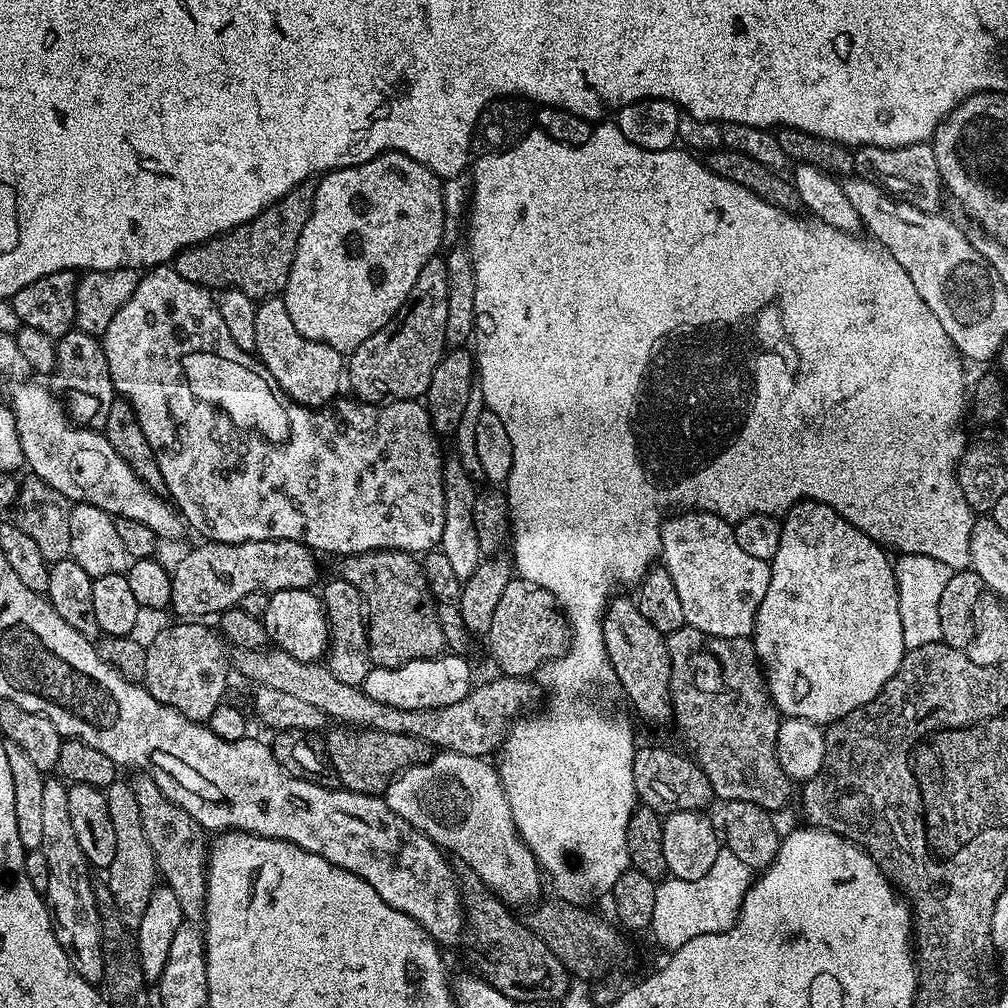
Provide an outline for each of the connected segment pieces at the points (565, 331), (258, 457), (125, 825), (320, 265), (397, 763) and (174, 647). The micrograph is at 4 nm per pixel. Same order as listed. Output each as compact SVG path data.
M616 122L608 123L597 123L593 127L590 142L586 142L582 146L566 146L562 142L554 142L554 138L550 138L545 132L532 130L510 150L477 155L470 168L470 173L472 172L472 176L470 175L470 215L466 220L466 247L474 262L474 310L476 311L474 359L478 386L484 395L487 411L498 414L498 418L502 418L502 422L508 427L510 446L514 454L514 462L510 466L510 474L506 481L510 513L510 549L512 548L510 556L514 561L515 571L523 579L534 582L538 586L550 590L550 594L554 594L554 598L560 603L561 612L568 618L570 633L568 651L563 652L558 659L551 660L549 664L544 665L538 673L539 687L541 689L548 688L549 694L552 695L548 700L548 709L545 710L544 716L525 715L523 718L517 719L502 745L504 761L499 761L498 764L500 785L506 790L506 798L512 803L514 826L520 837L523 838L525 846L536 853L536 862L540 865L543 875L547 879L548 876L552 879L552 884L556 887L555 895L559 899L579 905L588 902L584 900L598 895L599 892L611 893L614 882L618 882L618 878L622 878L622 874L630 867L626 850L626 830L633 812L638 807L634 770L632 769L638 741L630 733L624 732L623 726L615 724L602 709L592 708L590 701L572 699L582 695L583 692L594 691L599 684L609 683L611 685L613 683L612 663L608 660L604 645L604 610L608 607L608 601L614 592L612 587L615 584L639 585L642 574L661 559L662 534L660 528L663 527L669 513L673 510L695 510L709 512L729 522L735 522L742 518L750 518L754 514L766 514L767 516L784 514L789 508L793 508L803 500L815 500L817 504L830 505L835 512L842 514L842 518L849 520L855 528L865 532L869 538L875 540L885 549L896 554L926 554L926 558L938 558L938 562L942 562L947 568L953 570L964 570L971 565L970 534L977 522L972 507L968 505L962 494L962 486L958 486L956 481L956 466L964 456L966 447L964 432L960 429L960 415L964 410L966 412L966 388L964 392L964 367L966 364L950 342L946 330L942 330L942 322L938 322L938 318L934 318L934 310L930 310L930 306L926 306L926 302L922 302L918 290L914 290L914 282L910 282L910 274L906 274L906 270L902 270L902 266L898 266L898 262L894 262L892 255L875 243L869 242L867 239L865 239L866 241L859 240L859 235L835 229L834 226L824 224L815 218L799 220L799 215L783 212L778 206L770 206L765 200L758 198L758 194L746 190L746 186L738 186L738 182L730 182L726 178L714 174L709 170L707 163L700 161L699 164L696 161L699 159L691 151L681 150L676 146L657 152L640 149L622 134L622 130L619 129Z
M157 266L141 275L134 294L130 294L130 302L126 302L126 306L122 306L122 310L118 310L118 314L114 314L114 319L110 321L110 326L106 326L102 343L106 354L106 362L110 366L112 385L116 387L117 393L127 400L128 405L134 410L138 426L142 426L142 434L146 434L146 442L150 442L150 446L154 450L154 458L158 458L158 470L162 470L164 488L170 497L171 503L175 505L180 515L184 517L187 527L191 531L193 528L194 531L201 532L204 535L201 537L205 541L213 544L241 544L242 542L262 542L263 540L289 540L290 542L305 544L307 548L313 549L320 554L333 552L336 558L357 556L363 552L411 552L413 554L423 554L433 551L439 545L442 538L442 522L446 522L446 494L444 493L444 466L446 460L445 457L440 457L439 442L441 443L441 441L438 439L437 433L432 431L432 423L428 417L427 407L420 400L394 400L386 404L366 404L363 400L355 398L347 398L348 400L337 398L331 404L325 404L323 408L302 407L284 393L282 386L278 386L278 382L274 382L274 374L270 374L270 370L266 370L266 366L261 360L253 353L242 350L234 342L234 338L230 338L230 330L226 330L226 322L222 322L222 314L218 314L218 306L213 293L194 282L186 282L186 278L182 278L182 274L178 274L175 267L172 266Z
M117 778L109 788L103 789L106 806L110 810L110 822L114 825L114 835L118 841L118 850L114 850L114 862L106 869L106 887L114 898L114 906L118 910L118 919L127 928L135 929L142 922L142 914L150 902L150 894L158 886L158 873L154 862L154 850L150 850L150 842L146 842L146 830L142 830L142 814L138 806L138 798L134 798L134 790L127 779Z
M384 152L381 156L370 158L370 162L362 162L358 166L339 168L333 172L323 173L316 184L312 213L306 226L302 226L302 234L298 238L298 250L294 254L294 262L290 266L290 278L282 293L286 314L290 314L290 322L294 322L294 327L298 329L298 334L302 334L302 338L322 342L326 346L338 350L341 354L350 354L354 350L358 350L358 346L362 346L362 342L366 342L366 338L370 338L370 334L382 330L382 326L386 326L386 322L390 322L390 318L394 318L394 314L398 314L402 302L406 302L410 290L414 290L414 282L418 282L418 273L422 270L422 266L426 266L426 262L430 262L430 258L441 251L440 248L443 244L442 180L426 166L422 166L422 162L414 162L414 158L401 152Z
M373 728L344 731L348 732L330 733L329 736L326 736L326 743L328 746L328 757L334 766L336 776L340 780L340 788L349 792L361 792L367 796L383 793L392 777L398 775L399 772L405 772L408 768L424 764L432 759L434 755L432 745L427 744L422 738L410 738L410 734L386 734Z
M176 622L169 628L164 628L152 641L146 644L146 674L142 681L143 687L158 702L178 710L186 718L197 722L206 722L220 704L225 703L224 691L228 688L228 672L230 673L230 656L226 649L225 641L219 631L207 628L204 622Z

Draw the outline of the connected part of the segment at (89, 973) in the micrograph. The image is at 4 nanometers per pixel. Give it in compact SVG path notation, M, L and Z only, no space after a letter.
M45 779L42 786L42 842L39 851L46 854L48 867L48 913L58 946L66 950L70 966L74 966L74 970L78 970L86 982L99 985L104 978L104 955L100 933L102 921L96 905L97 885L92 884L93 869L86 854L82 854L82 846L78 846L78 838L74 838L74 825L70 822L70 810L66 806L69 785L63 779L55 779Z

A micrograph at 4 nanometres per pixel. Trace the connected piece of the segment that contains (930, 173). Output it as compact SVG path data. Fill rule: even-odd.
M931 143L911 144L897 148L879 148L873 144L861 144L855 149L856 172L867 174L875 179L876 183L886 192L891 192L897 200L904 200L910 206L918 206L923 212L939 213L940 171L938 158L934 158Z

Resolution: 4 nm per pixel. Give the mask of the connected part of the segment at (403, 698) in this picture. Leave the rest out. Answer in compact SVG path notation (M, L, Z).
M441 654L434 658L406 662L397 668L373 667L362 685L364 693L374 702L396 706L398 710L430 710L462 702L474 687L472 668L465 657Z

